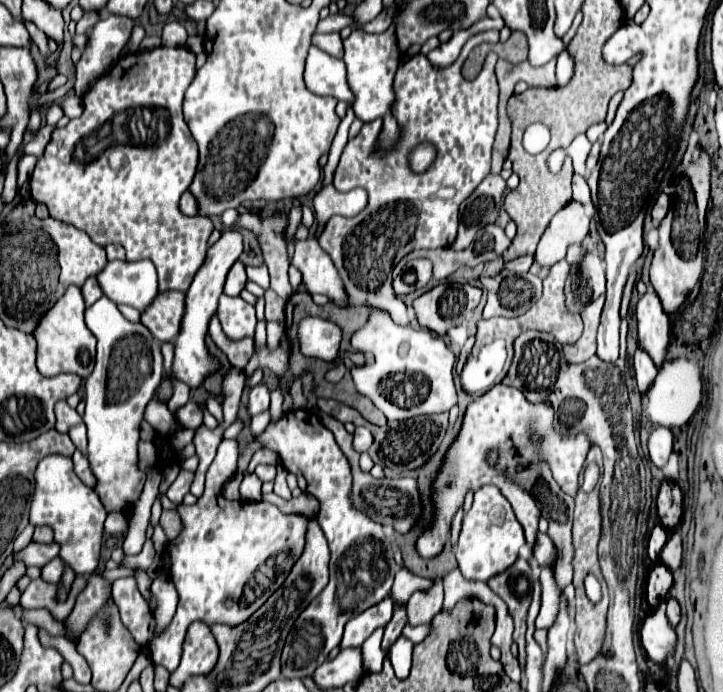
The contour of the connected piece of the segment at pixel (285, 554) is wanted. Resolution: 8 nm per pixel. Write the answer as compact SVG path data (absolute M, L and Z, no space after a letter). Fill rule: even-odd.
M237 439L221 441L217 449L217 457L207 471L205 493L191 507L179 505L179 515L183 519L185 529L167 547L171 555L171 581L177 587L179 603L177 603L177 615L173 617L167 631L163 633L163 641L159 641L159 665L163 665L167 671L177 669L181 659L181 645L183 645L187 627L193 621L203 621L205 625L223 623L229 627L243 623L277 591L277 587L281 587L293 563L299 559L301 549L305 547L307 519L301 519L299 515L281 515L281 511L275 505L265 501L253 502L242 499L227 501L221 495L223 483L237 471L237 455L239 455Z

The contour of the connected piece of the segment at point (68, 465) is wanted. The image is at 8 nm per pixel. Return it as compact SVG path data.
M53 453L39 461L35 469L35 491L31 497L29 523L35 527L47 525L53 529L55 543L61 547L61 559L67 561L77 575L91 575L97 569L99 551L103 545L105 515L107 511L97 493L75 475L71 457Z

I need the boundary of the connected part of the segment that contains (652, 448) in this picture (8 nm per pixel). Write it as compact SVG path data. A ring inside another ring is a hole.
M655 427L647 441L649 459L661 469L673 451L673 433L667 427Z

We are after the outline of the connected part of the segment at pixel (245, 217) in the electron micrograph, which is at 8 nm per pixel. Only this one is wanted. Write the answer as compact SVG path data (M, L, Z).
M241 211L241 219L239 219L239 227L249 229L257 235L259 247L263 251L263 259L269 267L269 275L271 275L271 289L283 297L289 299L293 289L289 285L287 279L287 269L289 269L289 257L287 257L287 239L285 239L285 229L287 229L287 213L271 213L267 217L259 217L259 215L251 215Z

